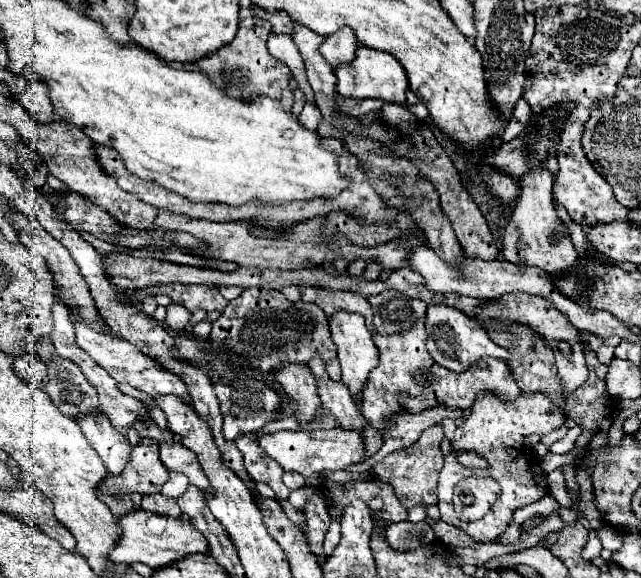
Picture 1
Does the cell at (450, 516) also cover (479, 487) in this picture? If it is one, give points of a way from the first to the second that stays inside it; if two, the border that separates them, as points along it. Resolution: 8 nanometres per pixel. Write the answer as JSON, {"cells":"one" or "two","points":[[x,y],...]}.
{"cells":"two","points":[[455,487],[453,491],[453,505],[458,518],[462,522],[467,523],[482,519],[499,498],[501,487],[492,478],[474,477]]}

